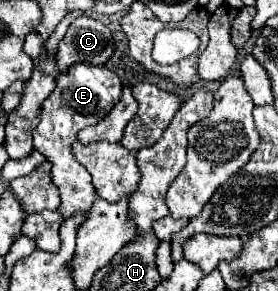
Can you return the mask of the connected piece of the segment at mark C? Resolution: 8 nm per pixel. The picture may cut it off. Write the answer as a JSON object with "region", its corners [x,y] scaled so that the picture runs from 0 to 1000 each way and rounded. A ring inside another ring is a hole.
{"region":[[[288,55],[266,82],[252,82],[237,124],[209,151],[201,220],[216,247],[237,247],[237,234],[281,213],[367,227],[396,206],[403,186],[410,186],[403,103],[360,69]]]}

